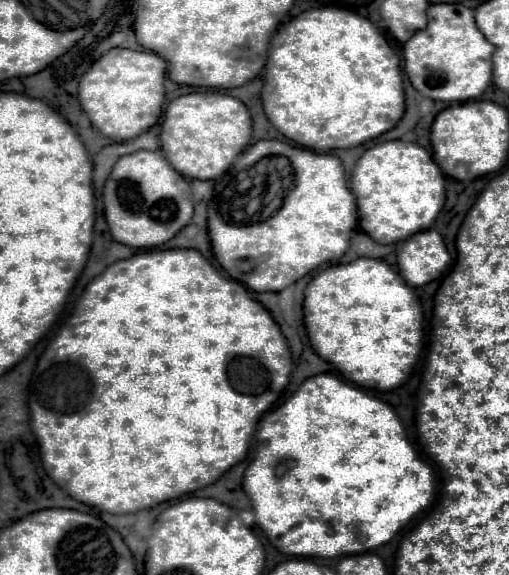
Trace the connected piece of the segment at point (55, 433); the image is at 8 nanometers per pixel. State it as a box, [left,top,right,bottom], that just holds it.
[31,249,291,514]

